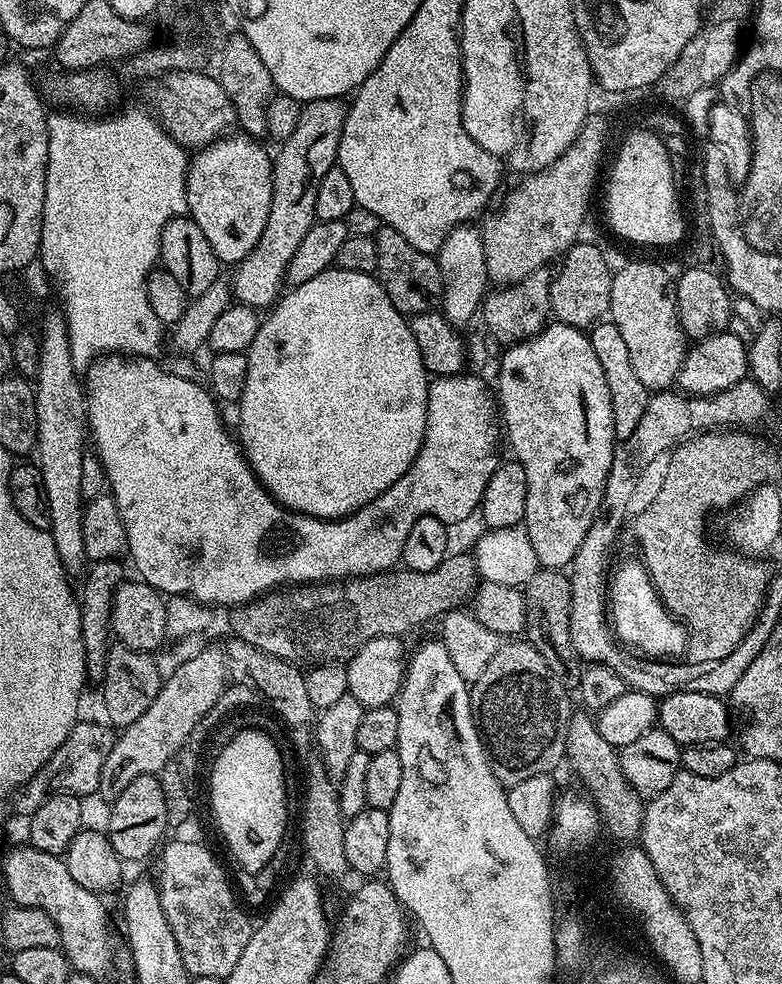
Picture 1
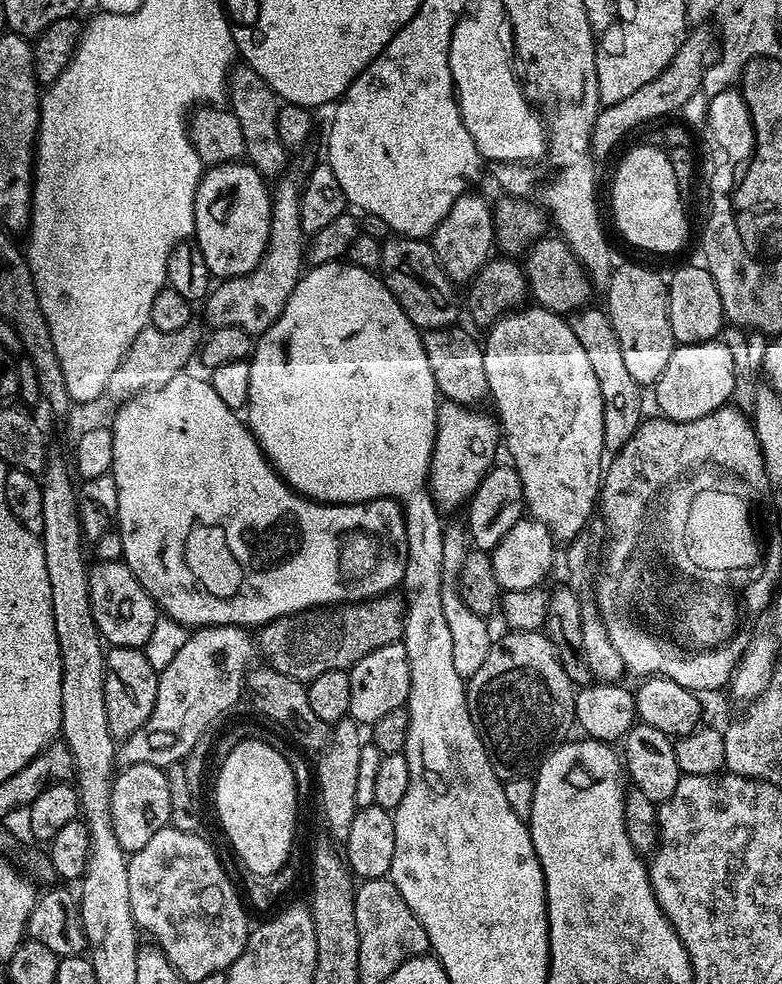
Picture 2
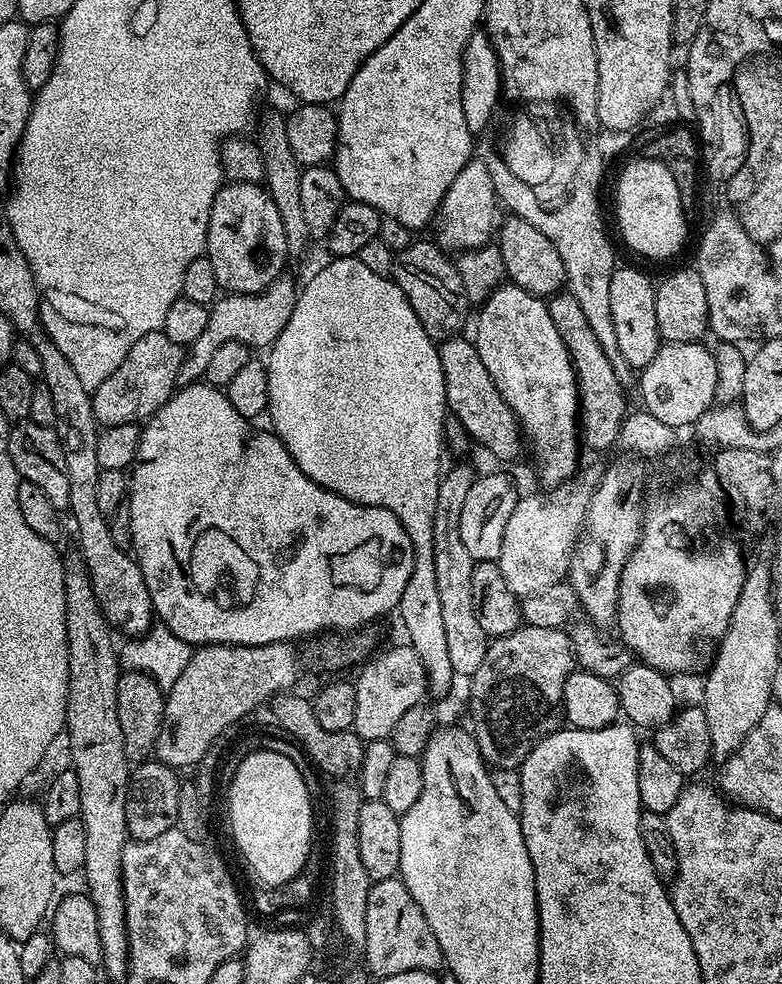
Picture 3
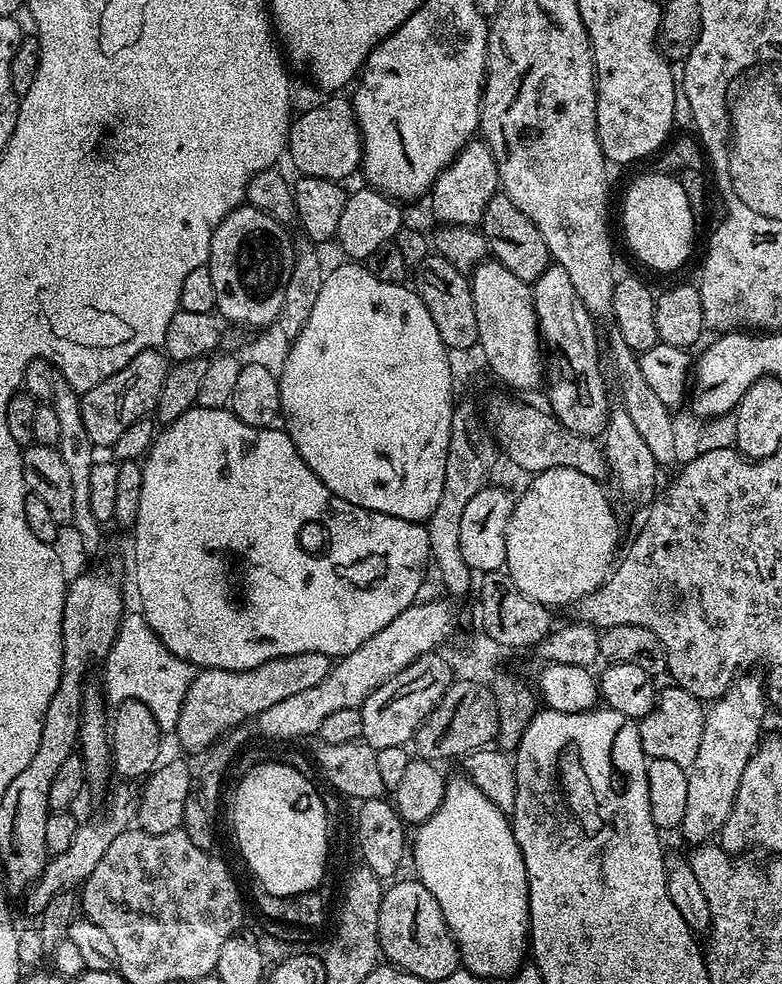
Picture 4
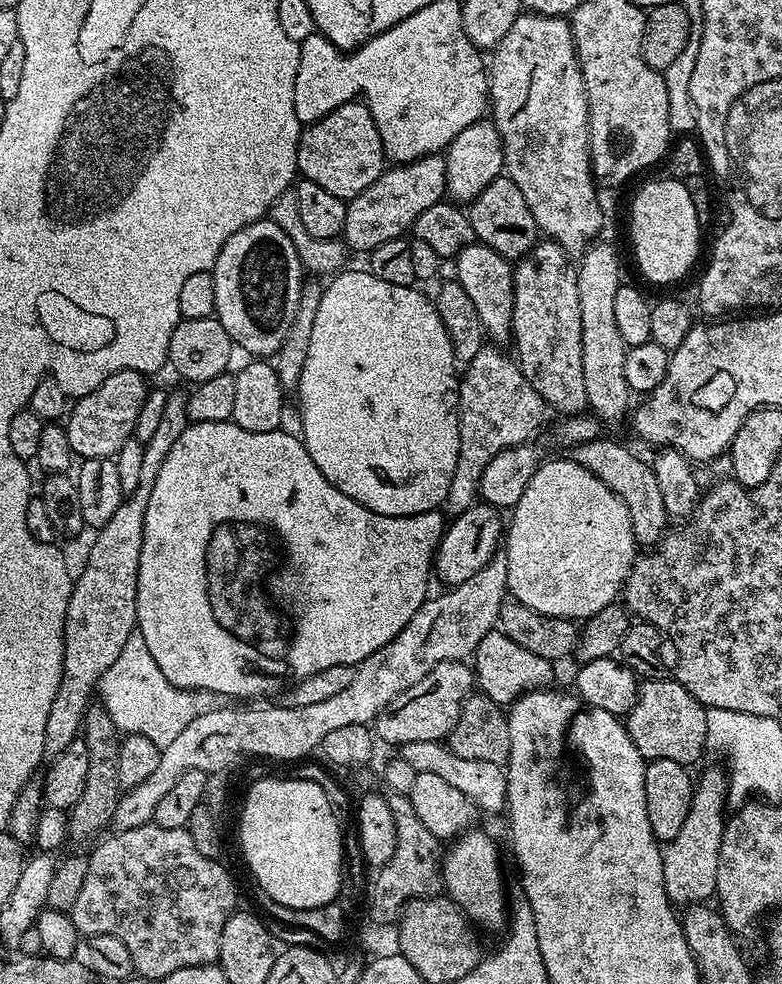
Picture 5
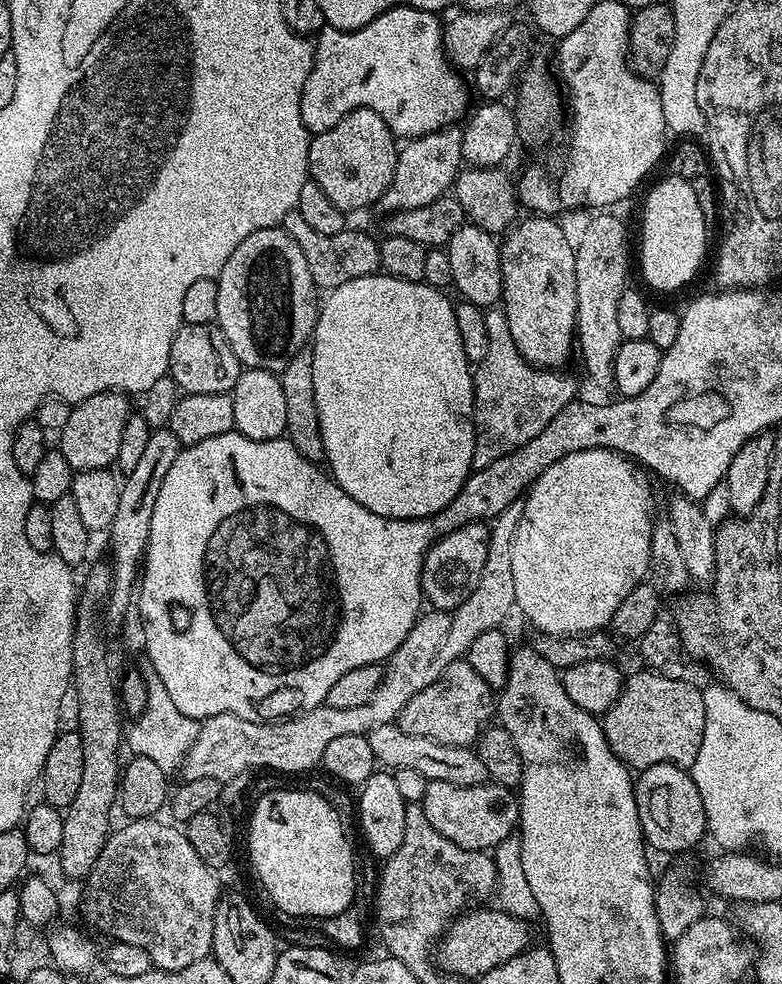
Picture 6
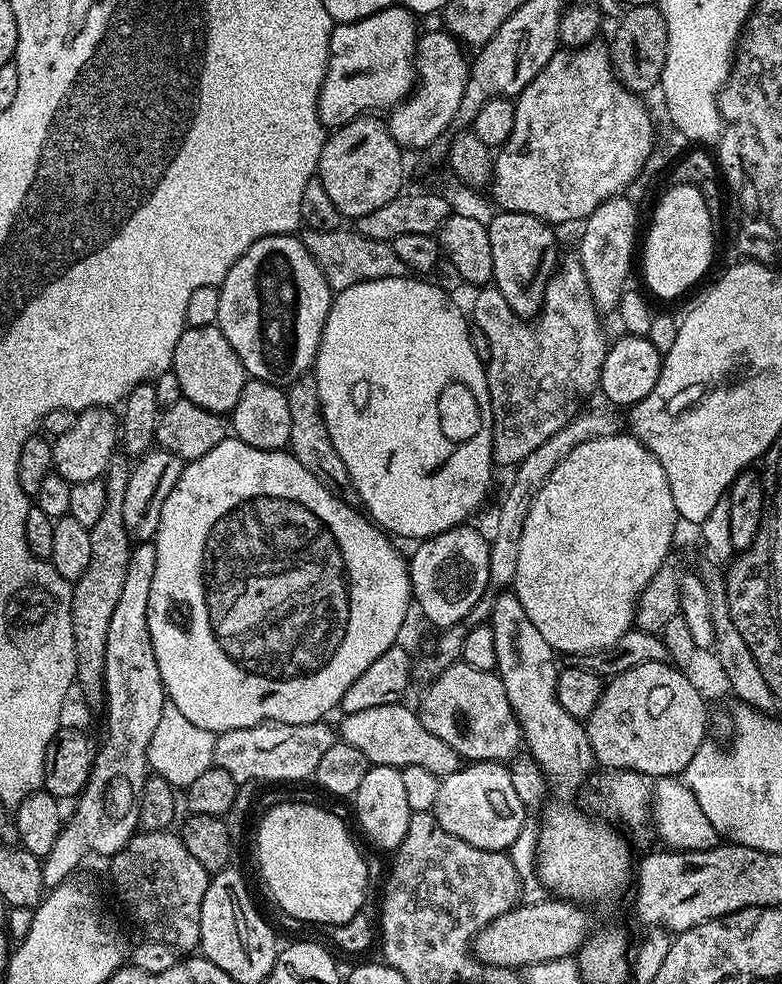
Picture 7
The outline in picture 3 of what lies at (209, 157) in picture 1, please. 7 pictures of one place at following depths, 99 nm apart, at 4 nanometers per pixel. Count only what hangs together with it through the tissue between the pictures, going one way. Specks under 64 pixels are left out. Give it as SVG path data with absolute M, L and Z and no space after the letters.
M228 182L217 190L208 215L206 255L214 266L217 285L228 294L260 292L285 271L284 260L289 259L286 234L267 187Z

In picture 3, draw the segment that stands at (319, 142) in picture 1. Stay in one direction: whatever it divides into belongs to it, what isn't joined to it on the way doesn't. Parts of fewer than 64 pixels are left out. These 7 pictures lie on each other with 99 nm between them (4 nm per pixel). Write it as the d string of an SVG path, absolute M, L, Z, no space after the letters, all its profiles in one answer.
M288 274L277 276L268 287L249 296L221 295L208 308L206 330L202 330L202 334L198 334L198 338L187 349L176 379L177 385L197 383L203 377L206 366L210 366L210 357L214 350L218 350L222 342L242 342L250 350L267 349L276 341L278 334L282 334L286 322L290 322L290 314L294 314L297 295L298 284L295 284Z

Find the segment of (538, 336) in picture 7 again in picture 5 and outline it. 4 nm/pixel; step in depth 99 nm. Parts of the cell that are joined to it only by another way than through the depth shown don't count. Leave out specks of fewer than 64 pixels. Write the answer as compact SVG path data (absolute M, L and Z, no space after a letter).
M485 346L463 369L460 390L460 441L458 466L442 508L449 517L461 516L477 499L484 468L502 450L529 443L544 420L544 399L526 382L519 363L500 346Z

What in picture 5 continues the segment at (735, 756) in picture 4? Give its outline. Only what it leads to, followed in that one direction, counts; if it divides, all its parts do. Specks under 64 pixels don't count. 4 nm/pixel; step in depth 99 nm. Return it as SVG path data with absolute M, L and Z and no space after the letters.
M721 771L708 772L701 779L699 777L682 829L662 850L663 882L666 883L667 896L673 905L705 903L715 895L718 856L721 853L722 834L728 821L726 806L728 807L727 777Z

